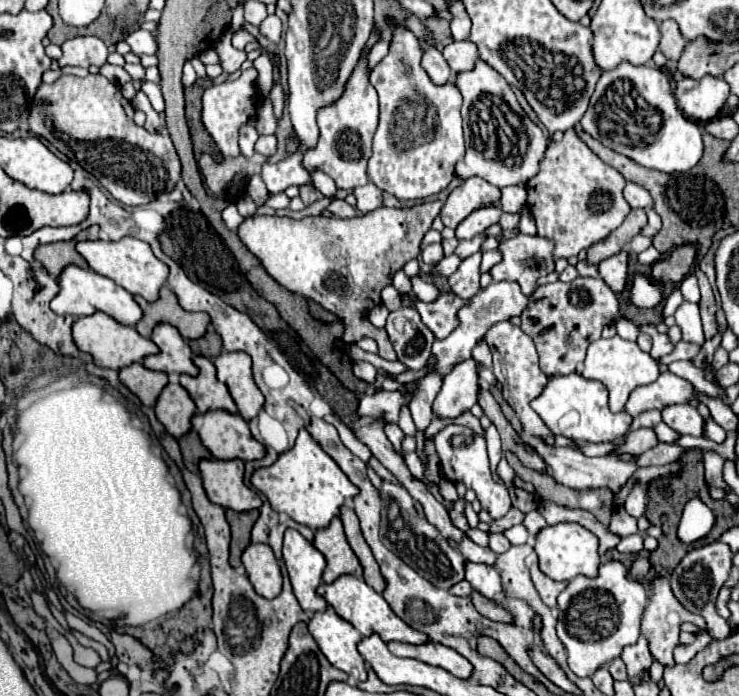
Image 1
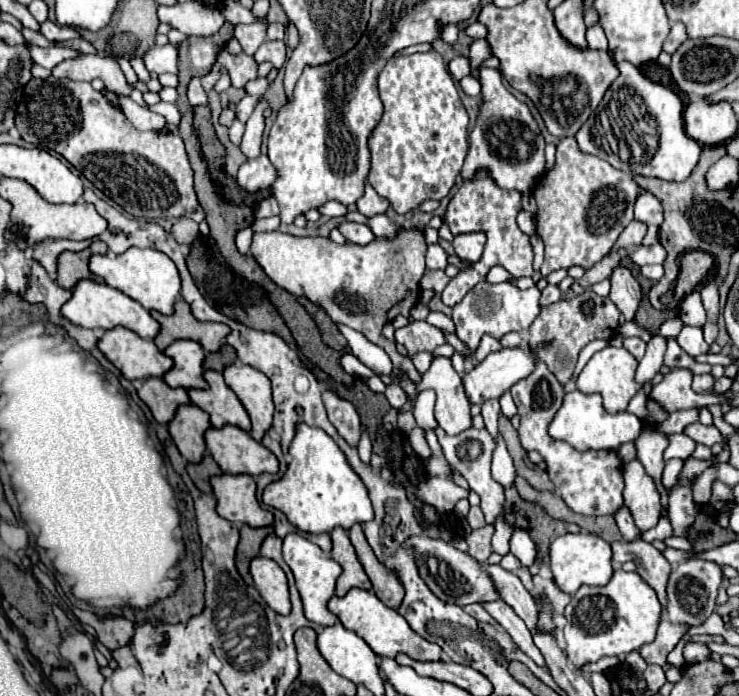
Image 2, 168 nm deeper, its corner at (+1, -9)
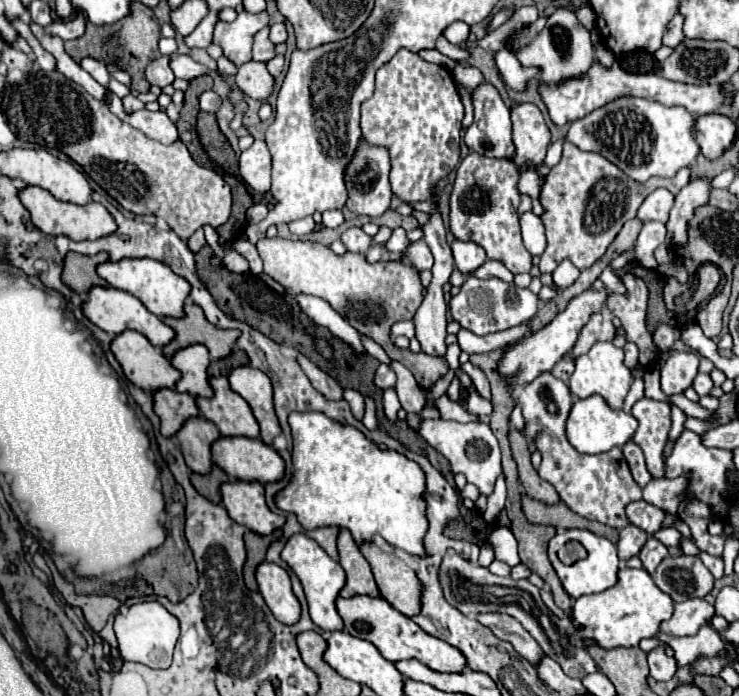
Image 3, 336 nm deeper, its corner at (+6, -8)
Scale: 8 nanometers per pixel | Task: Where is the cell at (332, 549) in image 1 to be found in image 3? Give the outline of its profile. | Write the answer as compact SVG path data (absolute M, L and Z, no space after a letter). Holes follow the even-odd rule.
M344 528L338 534L338 556L340 556L340 564L346 572L346 584L340 590L340 596L342 598L350 598L356 594L378 596L378 588L376 588L374 576L370 572L370 566L368 566L366 558L360 554L350 532L346 532Z

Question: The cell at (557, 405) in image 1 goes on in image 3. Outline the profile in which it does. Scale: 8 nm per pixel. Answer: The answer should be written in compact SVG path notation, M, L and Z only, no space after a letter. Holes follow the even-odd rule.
M592 394L588 398L574 400L570 408L570 416L566 420L566 438L578 452L600 454L612 450L614 446L622 448L634 436L636 426L638 422L634 420L632 414L626 414L624 410L612 410L598 394Z

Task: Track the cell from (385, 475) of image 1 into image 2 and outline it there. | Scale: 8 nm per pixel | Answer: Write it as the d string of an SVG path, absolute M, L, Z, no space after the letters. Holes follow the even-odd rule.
M431 477L431 479L427 479L419 485L417 495L419 495L421 501L425 501L429 505L435 505L439 513L449 513L449 511L453 511L457 501L469 497L469 489L463 489L463 487L455 485L447 477L443 477L443 479Z

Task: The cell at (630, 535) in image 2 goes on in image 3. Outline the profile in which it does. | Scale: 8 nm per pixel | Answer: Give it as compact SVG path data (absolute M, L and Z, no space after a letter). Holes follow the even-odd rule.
M628 524L620 530L620 540L618 540L618 556L622 560L628 560L632 556L636 556L642 548L642 544L648 540L648 534L642 532L642 528Z

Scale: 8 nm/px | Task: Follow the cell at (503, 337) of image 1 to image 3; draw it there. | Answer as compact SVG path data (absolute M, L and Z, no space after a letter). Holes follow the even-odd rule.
M542 372L522 388L516 404L522 408L522 416L526 422L524 436L532 438L536 450L542 454L542 464L538 468L540 478L550 482L556 488L560 500L576 514L588 520L602 522L616 530L624 528L628 524L624 508L628 502L640 500L642 490L632 480L628 462L620 448L612 448L610 452L602 454L580 454L566 440L564 422L572 404L568 386L562 380L554 378L550 372Z

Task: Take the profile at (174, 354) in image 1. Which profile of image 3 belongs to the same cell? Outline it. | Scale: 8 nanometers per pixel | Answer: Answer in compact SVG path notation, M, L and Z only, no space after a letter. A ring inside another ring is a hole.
M190 344L186 348L180 348L170 358L170 362L182 374L182 378L176 382L178 392L186 392L190 396L212 396L212 388L208 384L208 374L206 374L210 362L206 346Z

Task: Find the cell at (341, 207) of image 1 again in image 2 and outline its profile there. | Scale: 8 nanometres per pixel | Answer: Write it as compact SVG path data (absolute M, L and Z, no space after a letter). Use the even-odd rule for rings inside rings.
M347 221L339 227L339 231L349 243L355 243L355 245L367 245L375 239L373 231L367 225L359 225L359 223L349 223Z

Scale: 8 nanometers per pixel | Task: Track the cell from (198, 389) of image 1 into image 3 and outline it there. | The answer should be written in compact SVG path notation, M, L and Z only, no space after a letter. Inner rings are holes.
M226 376L210 378L210 386L214 390L212 398L196 398L200 414L212 420L222 436L258 438L260 430L256 418L252 416L248 402L236 392L232 392L228 378Z

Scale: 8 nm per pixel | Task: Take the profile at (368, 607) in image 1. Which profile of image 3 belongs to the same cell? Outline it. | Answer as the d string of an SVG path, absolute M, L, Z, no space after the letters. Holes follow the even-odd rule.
M370 596L338 598L336 610L338 610L340 618L344 620L346 632L372 642L378 648L378 652L390 662L398 662L404 658L416 658L436 672L460 672L466 666L464 656L456 648L452 648L444 640L438 640L438 638L426 634L408 616L402 616L382 598L370 598Z

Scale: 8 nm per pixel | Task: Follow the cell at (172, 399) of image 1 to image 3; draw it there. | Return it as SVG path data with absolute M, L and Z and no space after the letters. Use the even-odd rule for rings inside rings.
M192 416L176 432L176 438L180 442L180 450L188 468L198 474L208 474L212 466L210 446L220 438L216 424L206 420L204 416Z

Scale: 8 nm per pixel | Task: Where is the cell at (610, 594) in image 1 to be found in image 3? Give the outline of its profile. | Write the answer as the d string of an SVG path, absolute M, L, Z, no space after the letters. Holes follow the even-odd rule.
M622 568L618 572L618 582L598 594L586 594L576 600L572 600L572 616L570 616L570 634L568 642L586 644L592 640L596 646L604 650L612 648L628 648L638 646L642 638L650 638L658 632L658 626L662 620L668 620L674 612L674 604L670 596L658 590L652 576L646 570L634 570L634 568Z

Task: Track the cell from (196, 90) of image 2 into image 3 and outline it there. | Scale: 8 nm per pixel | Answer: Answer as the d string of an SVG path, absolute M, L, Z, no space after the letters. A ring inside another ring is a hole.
M214 90L202 92L202 94L198 96L198 100L200 100L200 110L204 110L204 112L216 112L216 110L220 108L220 104L222 104L220 96L218 96Z

